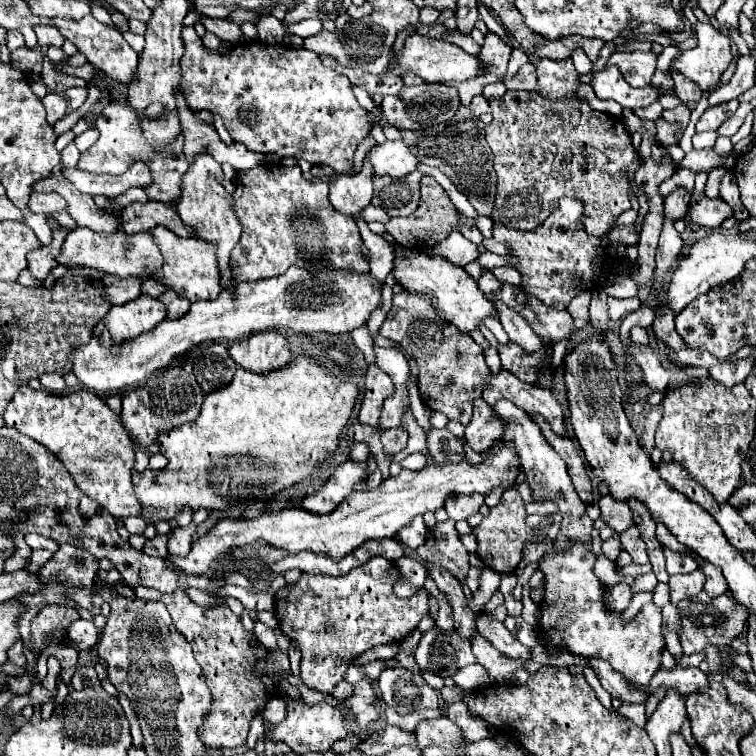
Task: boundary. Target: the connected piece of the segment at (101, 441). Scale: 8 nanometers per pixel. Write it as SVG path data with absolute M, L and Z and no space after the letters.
M21 384L9 402L3 420L5 426L17 428L21 434L55 452L77 486L89 498L97 500L113 518L123 520L141 514L141 504L131 484L135 447L123 430L119 416L97 394L83 388L67 394L53 394Z

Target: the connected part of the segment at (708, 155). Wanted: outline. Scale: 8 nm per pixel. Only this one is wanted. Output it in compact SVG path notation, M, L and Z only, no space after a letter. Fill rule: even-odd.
M713 148L691 150L691 152L685 154L685 158L683 158L681 162L673 162L675 170L679 170L679 168L689 168L689 170L695 170L695 172L701 172L701 170L709 172L709 170L713 170L715 166L721 166L721 164L727 166L727 168L733 168L735 158L733 158L733 156L721 158L721 156L717 156L717 154L713 152Z

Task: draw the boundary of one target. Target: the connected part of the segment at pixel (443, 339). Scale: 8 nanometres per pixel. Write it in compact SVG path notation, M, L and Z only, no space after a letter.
M411 292L393 296L393 306L379 334L395 340L405 352L415 356L419 364L417 386L425 406L467 426L471 420L473 400L481 396L489 378L489 368L485 364L481 346L477 346L473 338L465 336L459 328L453 328L453 324L441 320L429 302L429 296Z

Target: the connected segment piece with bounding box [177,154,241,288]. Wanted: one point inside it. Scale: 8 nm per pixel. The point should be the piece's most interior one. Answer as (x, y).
(205, 206)

